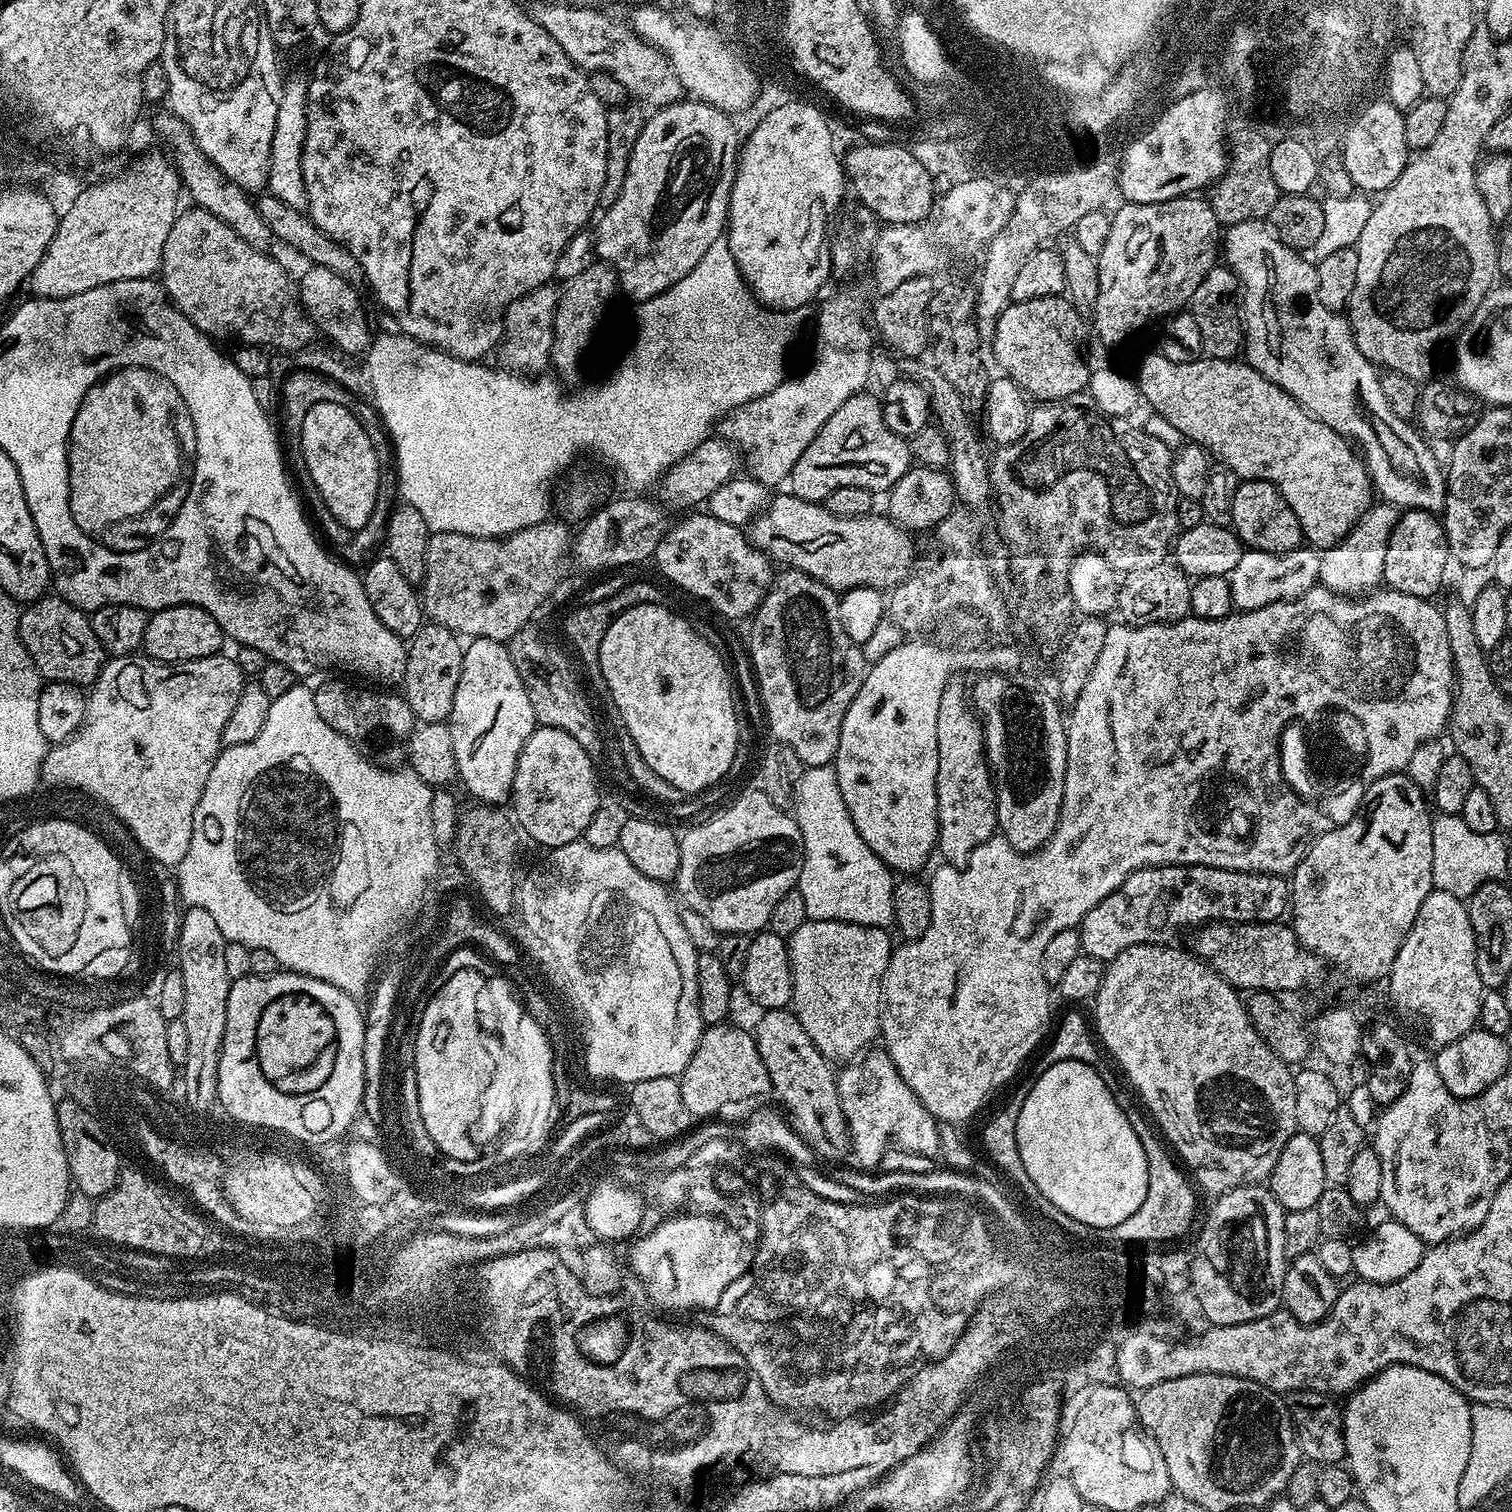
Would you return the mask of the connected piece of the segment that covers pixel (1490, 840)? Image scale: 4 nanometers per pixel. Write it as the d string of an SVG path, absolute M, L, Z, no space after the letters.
M1445 812L1433 815L1432 837L1434 838L1434 866L1432 886L1437 892L1454 894L1459 900L1467 901L1484 884L1503 881L1506 877L1506 850L1509 841L1500 837L1499 831L1478 834L1470 830L1461 816Z

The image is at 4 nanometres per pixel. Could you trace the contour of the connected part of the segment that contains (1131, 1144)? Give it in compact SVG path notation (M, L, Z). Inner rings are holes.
M1063 1060L1047 1065L1045 1072L1032 1084L1032 1089L1022 1096L1022 1110L1018 1114L1018 1154L1022 1154L1022 1166L1026 1166L1026 1174L1038 1186L1041 1195L1053 1205L1059 1214L1069 1216L1077 1225L1092 1230L1095 1224L1117 1225L1117 1220L1124 1221L1132 1213L1134 1202L1139 1202L1142 1194L1142 1186L1147 1184L1147 1162L1145 1151L1142 1150L1142 1142L1130 1126L1126 1114L1122 1112L1114 1094L1107 1088L1106 1082L1099 1076L1097 1069L1091 1064L1083 1064L1081 1060Z

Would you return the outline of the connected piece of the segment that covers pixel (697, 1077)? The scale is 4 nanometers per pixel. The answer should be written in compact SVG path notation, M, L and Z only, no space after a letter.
M732 1022L710 1024L700 1036L694 1050L694 1058L678 1078L682 1090L682 1102L693 1118L712 1116L727 1104L748 1100L751 1096L764 1096L772 1092L770 1074L758 1054L755 1035L744 1028L735 1028Z

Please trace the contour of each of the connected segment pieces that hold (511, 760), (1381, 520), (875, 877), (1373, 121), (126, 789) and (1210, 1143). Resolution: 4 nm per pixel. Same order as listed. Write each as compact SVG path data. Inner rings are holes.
M473 639L470 650L464 652L464 661L462 662L461 677L458 678L456 693L454 694L453 710L450 719L447 721L448 729L450 730L450 738L454 740L454 758L456 759L456 775L459 783L464 783L464 788L473 797L473 801L482 804L491 804L500 806L511 797L512 783L514 782L514 774L518 766L518 758L522 754L522 746L526 746L526 738L530 738L530 734L538 726L534 714L534 707L531 706L530 698L526 694L526 686L523 685L520 679L518 670L515 669L514 662L511 661L511 656L508 653L507 647L499 640L478 640Z
M1373 503L1340 543L1332 548L1323 549L1320 557L1319 583L1331 592L1337 592L1339 596L1353 598L1379 589L1384 579L1386 546L1399 517L1400 512L1395 504Z
M827 764L817 768L805 767L799 773L794 801L794 819L796 825L800 827L804 843L804 865L798 889L806 904L807 919L841 920L847 924L866 924L869 928L887 929L893 923L894 873L888 865L882 863L878 854L874 854L874 850L870 850L870 846L866 846L866 842L862 842L862 834L858 834L850 818L850 810L846 810L846 802L838 786L835 767Z
M1386 98L1370 101L1349 122L1348 129L1344 132L1342 153L1346 171L1361 193L1385 192L1390 186L1394 186L1394 182L1398 182L1398 174L1402 174L1402 170L1408 165L1410 159L1404 112L1394 107Z
M144 654L117 656L109 659L87 693L88 705L80 729L63 744L49 747L40 767L41 777L45 781L48 779L52 784L64 784L60 786L79 790L91 797L93 801L103 804L105 808L108 808L120 819L120 823L125 829L128 827L132 831L133 838L137 840L135 843L139 847L145 848L154 859L162 862L165 866L179 866L182 858L186 858L186 850L190 850L194 810L202 798L202 790L206 790L206 778L210 778L210 770L222 751L222 728L229 721L230 714L234 711L234 705L238 702L238 694L242 694L246 683L246 676L241 672L235 659L231 655L224 655L217 654L206 658L198 658L197 660L186 660L178 664L162 664L159 660L153 660Z
M1151 942L1130 946L1118 953L1105 967L1102 986L1094 997L1094 1005L1096 1004L1095 1035L1106 1052L1106 1047L1108 1047L1109 1054L1113 1056L1111 1059L1118 1065L1119 1071L1126 1077L1127 1083L1134 1089L1135 1095L1139 1097L1143 1107L1147 1109L1152 1120L1158 1125L1163 1139L1171 1145L1174 1152L1174 1147L1176 1147L1175 1155L1186 1165L1187 1171L1194 1177L1197 1185L1200 1183L1206 1191L1216 1192L1215 1194L1223 1194L1235 1188L1244 1188L1248 1184L1259 1185L1271 1176L1274 1162L1278 1162L1278 1154L1282 1154L1282 1146L1286 1146L1286 1142L1290 1142L1290 1138L1298 1131L1294 1114L1293 1069L1284 1061L1279 1060L1269 1050L1268 1043L1256 1033L1248 1017L1245 1001L1237 989L1233 988L1231 984L1227 984L1209 964L1205 964L1200 959L1199 955L1192 953L1191 956L1190 953L1183 952L1180 948L1168 947L1172 946Z

